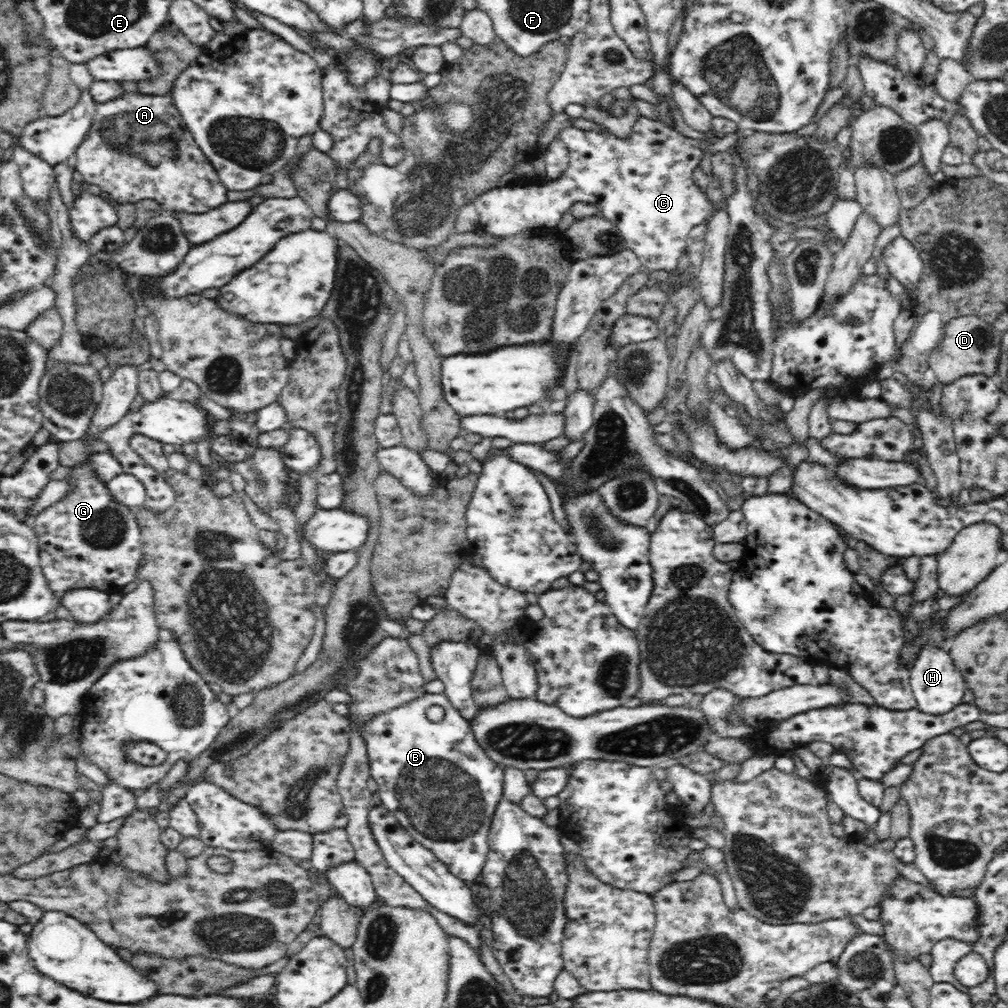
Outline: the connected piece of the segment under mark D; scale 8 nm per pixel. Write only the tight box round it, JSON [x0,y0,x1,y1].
[929,316,1002,384]

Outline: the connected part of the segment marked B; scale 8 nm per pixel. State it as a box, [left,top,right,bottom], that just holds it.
[360,694,504,884]

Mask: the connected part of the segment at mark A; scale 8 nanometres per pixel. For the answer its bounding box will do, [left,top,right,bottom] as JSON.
[72,91,228,216]

